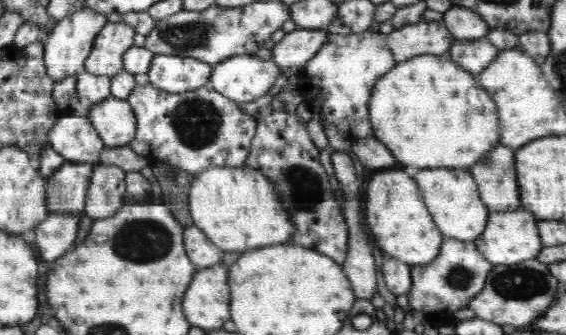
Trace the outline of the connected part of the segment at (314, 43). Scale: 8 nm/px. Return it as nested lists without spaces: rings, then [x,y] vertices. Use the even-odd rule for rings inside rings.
[[[297,27],[285,33],[283,38],[271,48],[273,63],[279,69],[302,68],[309,59],[327,43],[326,30],[310,30]]]

